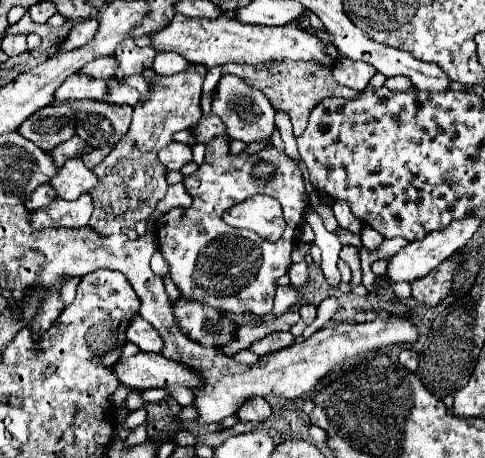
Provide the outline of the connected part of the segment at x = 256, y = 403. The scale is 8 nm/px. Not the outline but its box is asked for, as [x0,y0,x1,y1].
[237,398,273,422]

